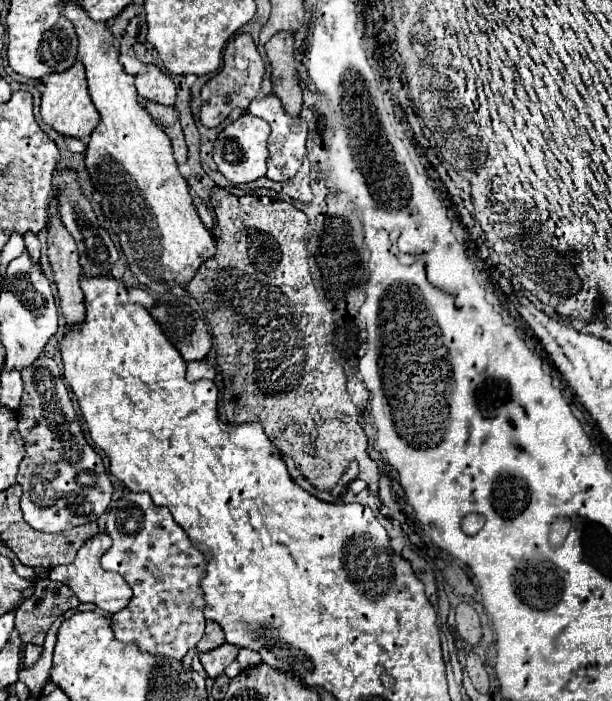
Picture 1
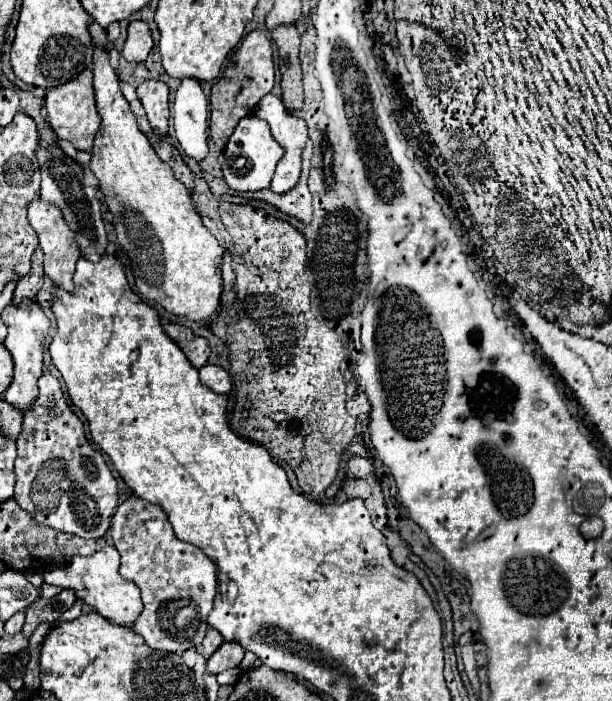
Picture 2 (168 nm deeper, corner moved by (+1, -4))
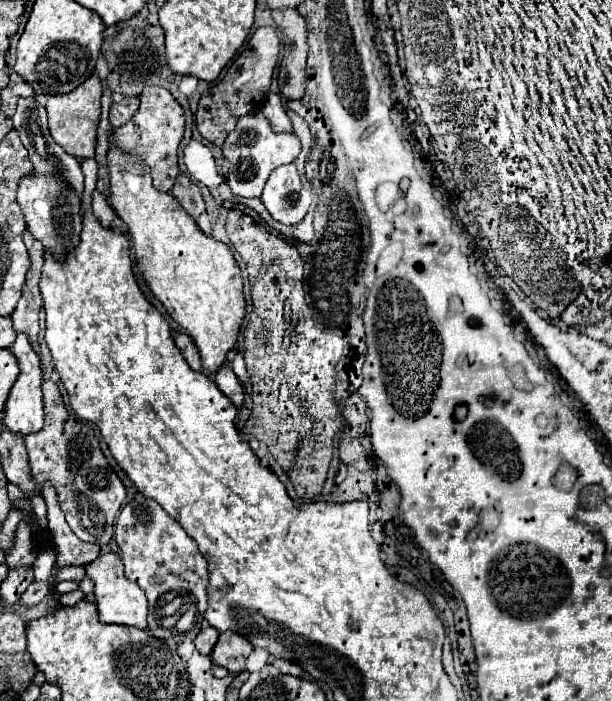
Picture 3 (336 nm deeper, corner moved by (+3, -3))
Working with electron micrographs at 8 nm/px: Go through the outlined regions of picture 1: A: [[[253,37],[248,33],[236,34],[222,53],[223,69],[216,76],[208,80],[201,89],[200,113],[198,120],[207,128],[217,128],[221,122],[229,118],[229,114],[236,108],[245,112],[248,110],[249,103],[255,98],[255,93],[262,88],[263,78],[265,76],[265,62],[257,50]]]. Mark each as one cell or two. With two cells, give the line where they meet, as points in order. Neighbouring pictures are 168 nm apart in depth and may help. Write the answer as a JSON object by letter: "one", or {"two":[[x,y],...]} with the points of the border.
{"A":"one"}

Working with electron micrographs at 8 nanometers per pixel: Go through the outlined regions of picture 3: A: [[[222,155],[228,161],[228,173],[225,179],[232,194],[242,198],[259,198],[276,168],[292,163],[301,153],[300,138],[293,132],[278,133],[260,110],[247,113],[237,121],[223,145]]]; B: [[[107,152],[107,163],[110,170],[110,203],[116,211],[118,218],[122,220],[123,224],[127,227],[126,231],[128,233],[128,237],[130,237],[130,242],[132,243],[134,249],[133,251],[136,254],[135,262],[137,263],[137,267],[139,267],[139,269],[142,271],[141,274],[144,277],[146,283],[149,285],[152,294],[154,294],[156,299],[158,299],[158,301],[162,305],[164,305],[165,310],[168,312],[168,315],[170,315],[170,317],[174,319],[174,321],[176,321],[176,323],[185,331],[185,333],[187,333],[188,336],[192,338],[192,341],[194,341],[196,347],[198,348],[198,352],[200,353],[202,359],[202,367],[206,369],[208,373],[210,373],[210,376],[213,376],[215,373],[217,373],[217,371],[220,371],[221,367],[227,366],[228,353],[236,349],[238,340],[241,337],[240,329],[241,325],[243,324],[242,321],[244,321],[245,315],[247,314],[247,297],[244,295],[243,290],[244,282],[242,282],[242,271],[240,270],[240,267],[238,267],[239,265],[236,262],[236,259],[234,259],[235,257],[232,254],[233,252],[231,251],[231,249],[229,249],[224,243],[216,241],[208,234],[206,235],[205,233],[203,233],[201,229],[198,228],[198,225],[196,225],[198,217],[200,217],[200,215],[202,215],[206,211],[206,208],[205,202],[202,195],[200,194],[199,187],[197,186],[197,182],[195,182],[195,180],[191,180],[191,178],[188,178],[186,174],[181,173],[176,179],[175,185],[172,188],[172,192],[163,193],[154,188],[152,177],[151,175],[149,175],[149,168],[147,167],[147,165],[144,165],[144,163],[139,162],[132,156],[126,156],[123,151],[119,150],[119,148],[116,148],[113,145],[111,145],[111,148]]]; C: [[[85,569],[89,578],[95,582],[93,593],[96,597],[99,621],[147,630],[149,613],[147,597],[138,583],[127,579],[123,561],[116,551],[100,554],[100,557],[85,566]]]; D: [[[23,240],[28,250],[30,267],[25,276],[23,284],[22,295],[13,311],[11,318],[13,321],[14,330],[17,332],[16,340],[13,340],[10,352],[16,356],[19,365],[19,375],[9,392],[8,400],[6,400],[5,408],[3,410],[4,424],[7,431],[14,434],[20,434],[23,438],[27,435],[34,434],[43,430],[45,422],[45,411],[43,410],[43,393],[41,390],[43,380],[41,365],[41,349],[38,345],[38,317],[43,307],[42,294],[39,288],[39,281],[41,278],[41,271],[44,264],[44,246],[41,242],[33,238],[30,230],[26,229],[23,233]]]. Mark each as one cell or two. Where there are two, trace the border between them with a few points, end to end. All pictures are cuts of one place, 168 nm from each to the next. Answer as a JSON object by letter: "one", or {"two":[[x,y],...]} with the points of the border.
{"A":"one","B":{"two":[[172,192],[171,194],[175,200],[195,222]]},"C":"one","D":{"two":[[17,334],[22,332],[27,337],[33,350],[40,358]]}}

